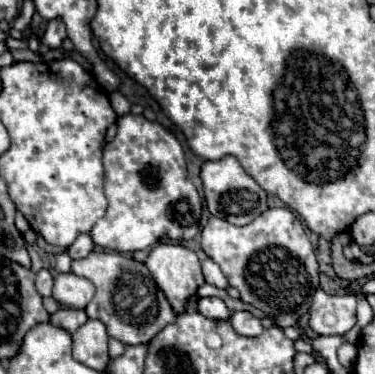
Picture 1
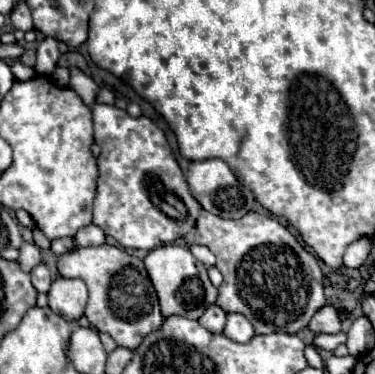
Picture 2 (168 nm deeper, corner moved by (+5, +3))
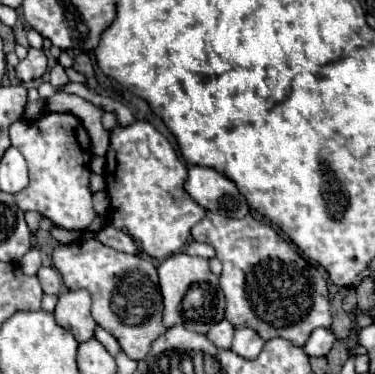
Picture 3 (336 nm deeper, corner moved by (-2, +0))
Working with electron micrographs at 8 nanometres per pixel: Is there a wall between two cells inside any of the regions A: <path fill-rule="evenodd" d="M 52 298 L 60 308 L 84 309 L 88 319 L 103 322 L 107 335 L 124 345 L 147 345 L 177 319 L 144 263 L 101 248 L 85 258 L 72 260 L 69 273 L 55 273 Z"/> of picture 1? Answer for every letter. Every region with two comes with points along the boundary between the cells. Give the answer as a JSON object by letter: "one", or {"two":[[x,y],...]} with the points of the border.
{"A":{"two":[[70,272],[86,277],[95,288],[94,294],[84,309]]}}

